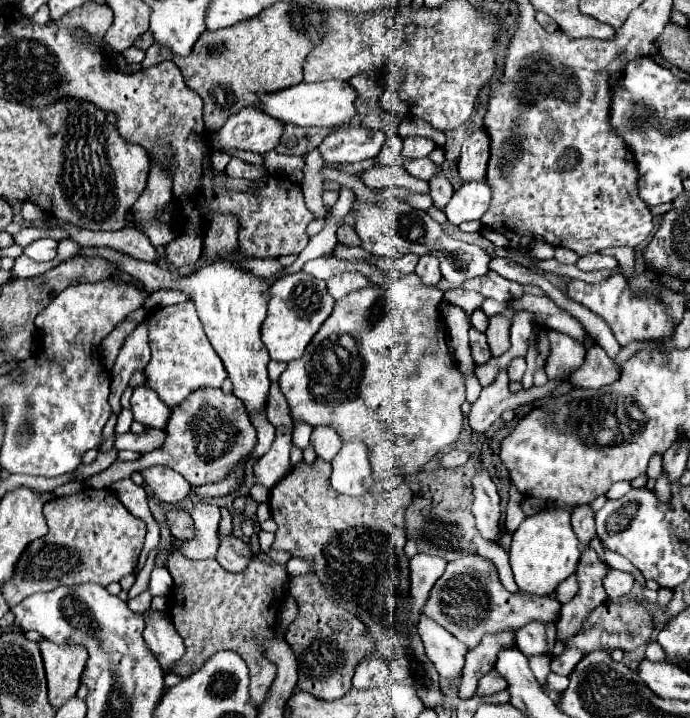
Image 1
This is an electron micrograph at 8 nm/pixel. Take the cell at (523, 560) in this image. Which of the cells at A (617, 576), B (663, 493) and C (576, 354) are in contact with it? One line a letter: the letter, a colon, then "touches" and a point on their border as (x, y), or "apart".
A: apart
B: apart
C: apart

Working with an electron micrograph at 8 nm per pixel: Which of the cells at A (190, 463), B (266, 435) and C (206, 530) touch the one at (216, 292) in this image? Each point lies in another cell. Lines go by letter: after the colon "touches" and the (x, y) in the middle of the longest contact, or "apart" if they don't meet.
A: touches (242, 403)
B: touches (257, 411)
C: apart

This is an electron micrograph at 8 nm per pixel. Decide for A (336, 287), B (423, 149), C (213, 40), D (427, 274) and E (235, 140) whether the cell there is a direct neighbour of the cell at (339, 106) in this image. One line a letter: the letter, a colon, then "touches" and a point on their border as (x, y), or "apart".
A: apart
B: apart
C: touches (277, 91)
D: apart
E: touches (270, 115)

